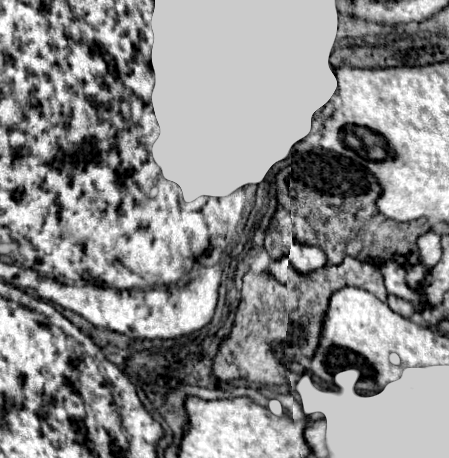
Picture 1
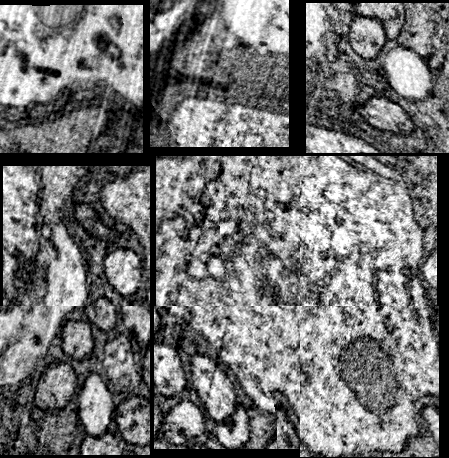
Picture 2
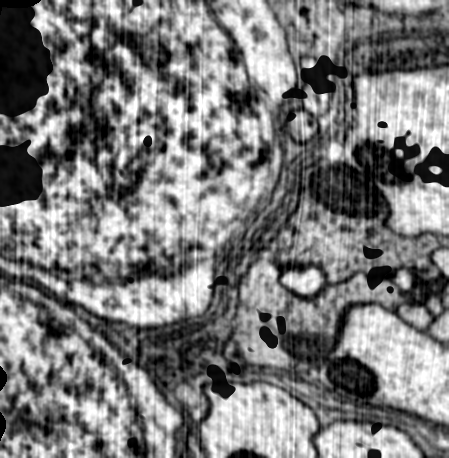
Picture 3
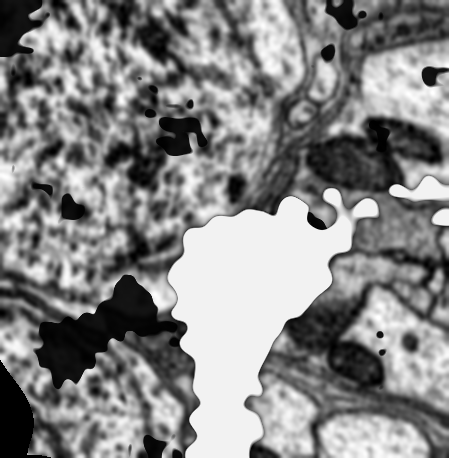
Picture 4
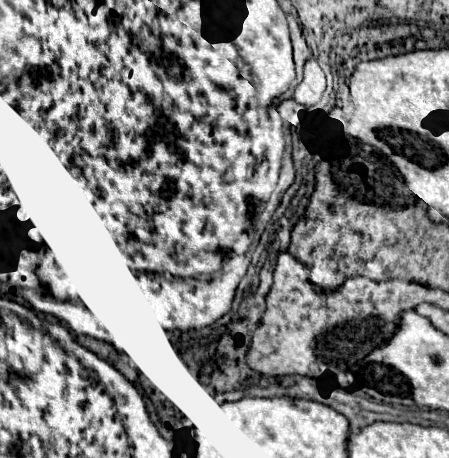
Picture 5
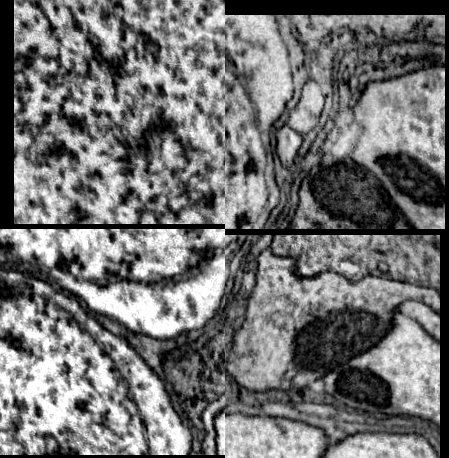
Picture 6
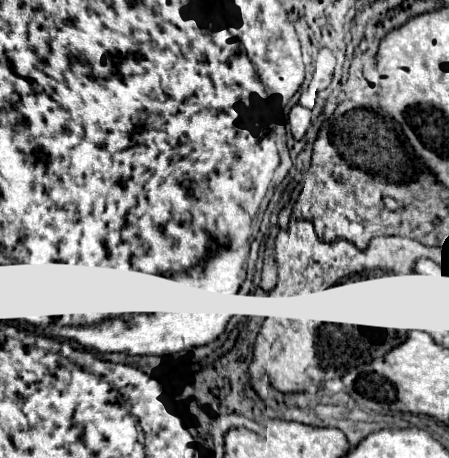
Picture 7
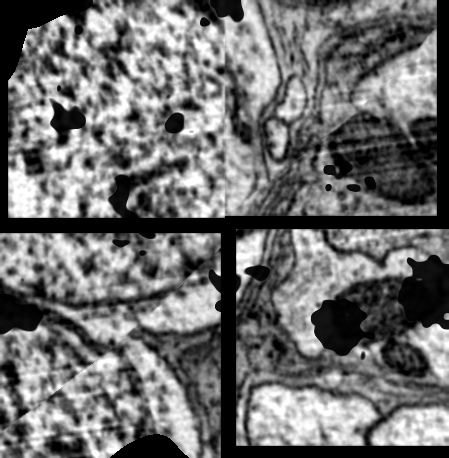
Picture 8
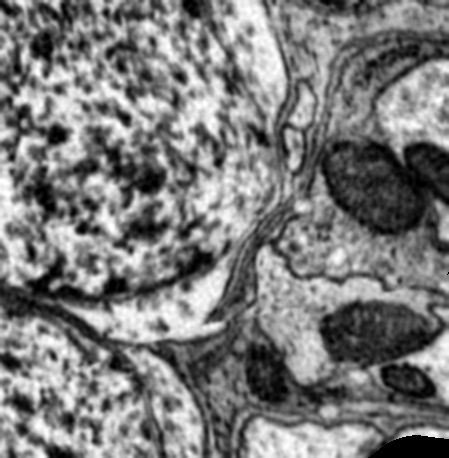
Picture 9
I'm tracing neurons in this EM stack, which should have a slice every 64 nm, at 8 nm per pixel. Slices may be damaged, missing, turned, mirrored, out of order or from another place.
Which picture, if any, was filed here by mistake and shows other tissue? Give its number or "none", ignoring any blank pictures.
2

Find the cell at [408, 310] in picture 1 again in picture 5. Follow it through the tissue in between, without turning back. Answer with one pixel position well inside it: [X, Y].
[446, 322]

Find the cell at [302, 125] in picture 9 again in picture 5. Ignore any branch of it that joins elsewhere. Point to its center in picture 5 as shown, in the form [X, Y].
[311, 90]

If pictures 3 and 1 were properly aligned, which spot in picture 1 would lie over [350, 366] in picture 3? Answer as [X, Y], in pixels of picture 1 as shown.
[351, 355]

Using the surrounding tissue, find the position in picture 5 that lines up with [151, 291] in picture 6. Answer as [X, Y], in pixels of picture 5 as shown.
[170, 286]

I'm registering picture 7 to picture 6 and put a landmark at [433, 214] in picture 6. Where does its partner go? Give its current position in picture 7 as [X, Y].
[443, 166]

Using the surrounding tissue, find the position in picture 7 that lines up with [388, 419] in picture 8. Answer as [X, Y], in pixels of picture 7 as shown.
[366, 449]

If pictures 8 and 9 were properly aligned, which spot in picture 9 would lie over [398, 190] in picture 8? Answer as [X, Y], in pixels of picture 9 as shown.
[383, 214]

